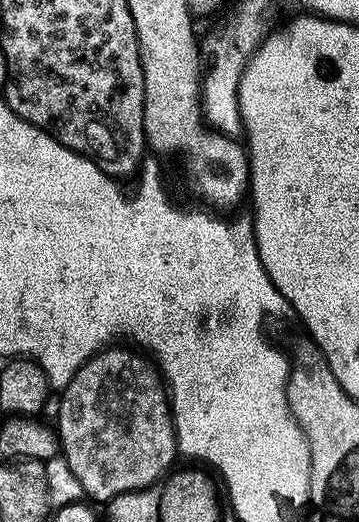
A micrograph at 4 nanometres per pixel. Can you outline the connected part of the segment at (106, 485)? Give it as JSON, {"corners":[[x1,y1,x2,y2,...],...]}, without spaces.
{"corners":[[124,345,105,347,76,370,59,395,60,412,56,415,55,423,59,450,70,465,74,477,78,477,78,485,82,485,89,500,107,501,122,493,141,491,161,478,173,466,171,463,178,459,176,430,172,424,167,390,157,368,139,350]]}

